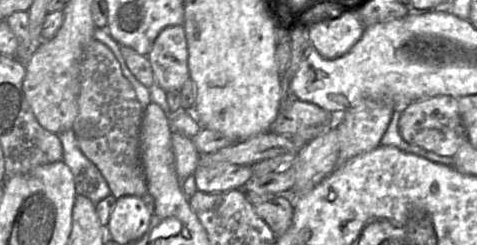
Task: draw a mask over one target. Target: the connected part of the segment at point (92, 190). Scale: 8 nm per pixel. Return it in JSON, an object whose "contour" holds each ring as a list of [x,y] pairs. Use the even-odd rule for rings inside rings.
{"contour":[[[72,130],[57,134],[63,148],[64,162],[74,177],[77,195],[85,196],[95,205],[111,194],[110,188],[97,166],[80,150]]]}

